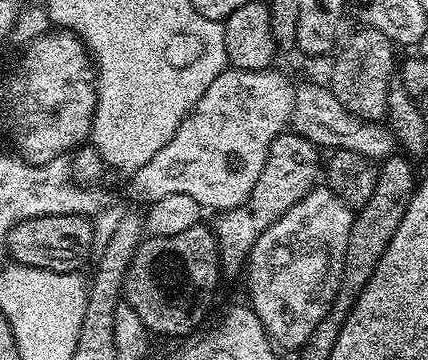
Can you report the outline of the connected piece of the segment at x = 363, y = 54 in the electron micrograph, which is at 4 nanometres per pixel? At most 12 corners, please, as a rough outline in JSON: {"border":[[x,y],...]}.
{"border":[[362,28],[328,85],[344,108],[382,122],[396,47]]}

